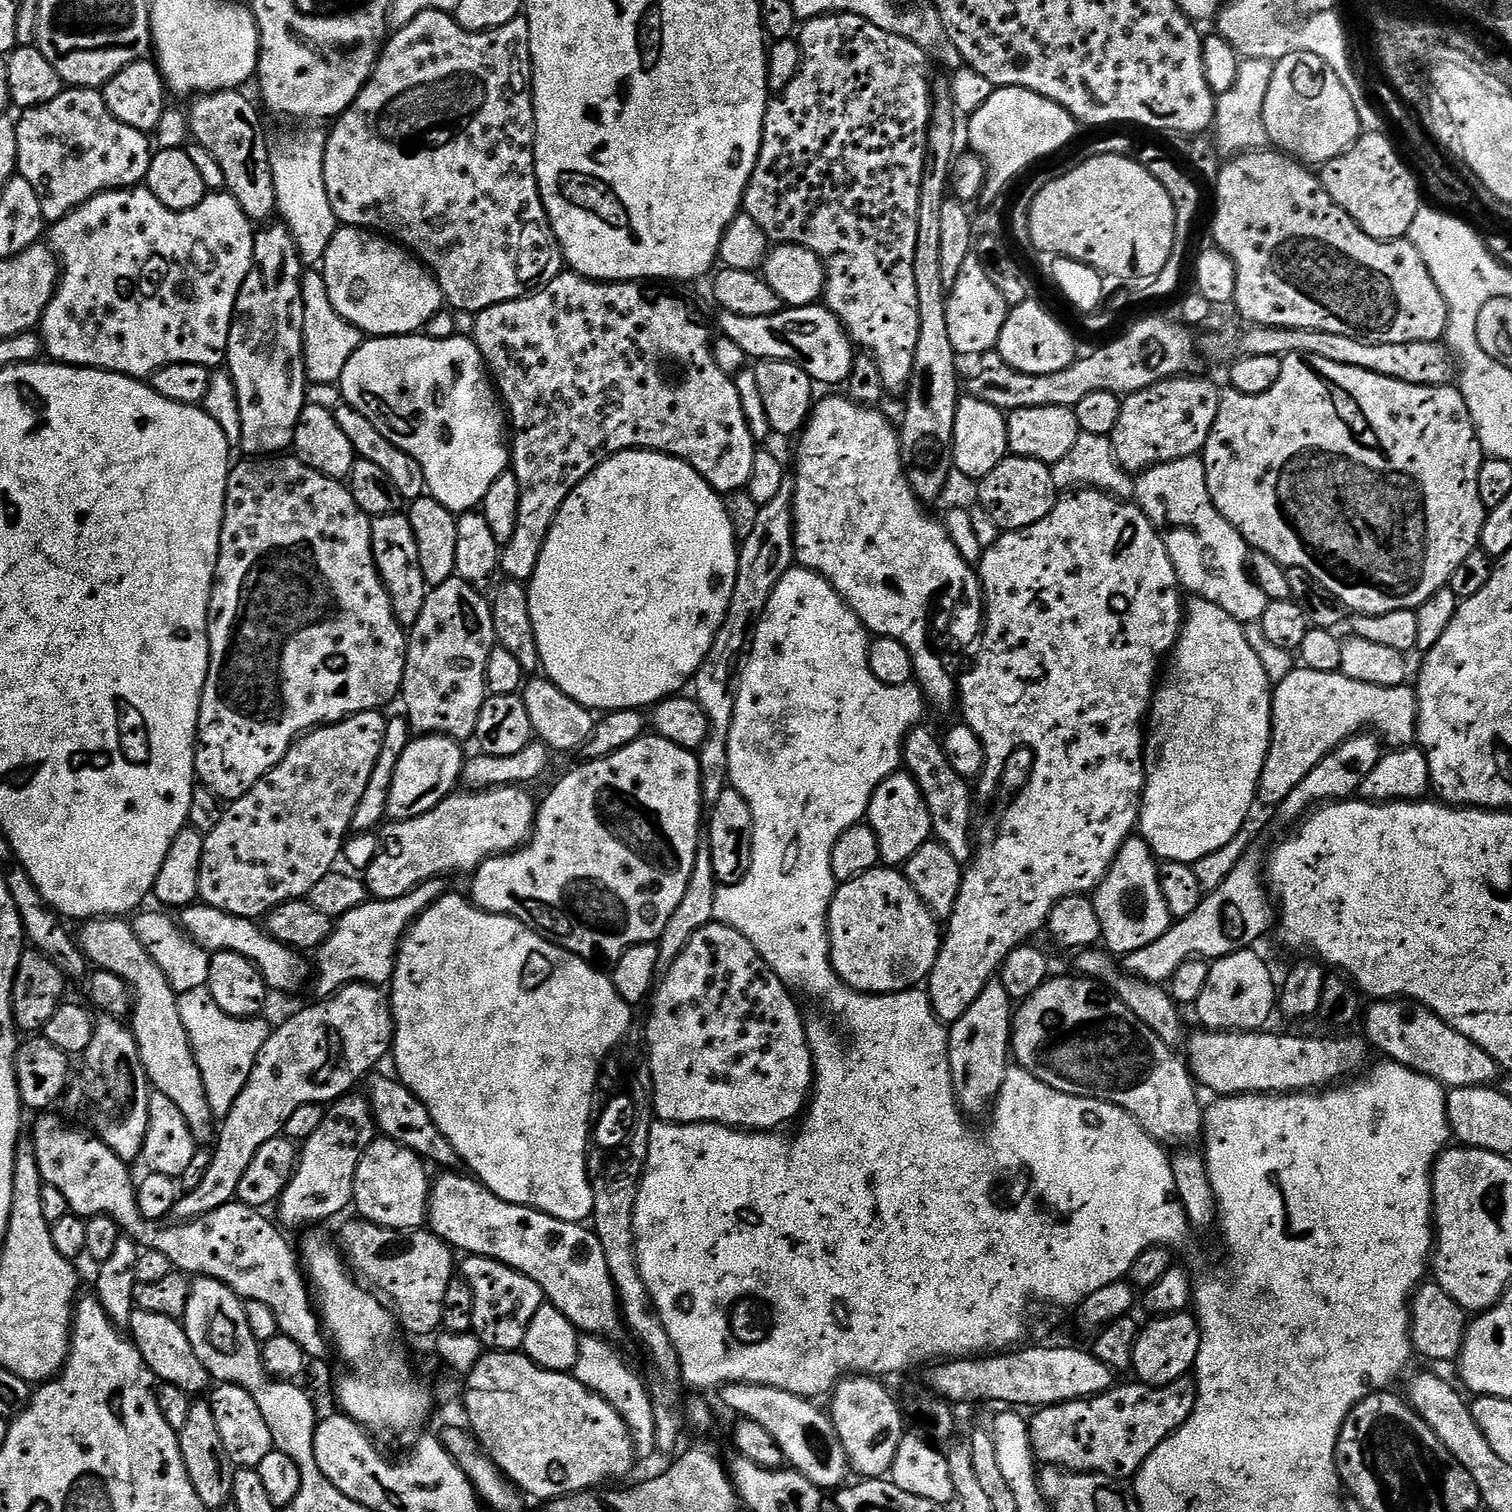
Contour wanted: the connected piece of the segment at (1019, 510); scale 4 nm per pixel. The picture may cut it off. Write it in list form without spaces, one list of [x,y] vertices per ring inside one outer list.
[[[1011,454],[978,481],[978,488],[985,514],[1004,532],[1017,532],[1026,526],[1034,526],[1034,522],[1042,522],[1042,518],[1054,510],[1058,499],[1058,490],[1054,486],[1049,465],[1034,458]]]

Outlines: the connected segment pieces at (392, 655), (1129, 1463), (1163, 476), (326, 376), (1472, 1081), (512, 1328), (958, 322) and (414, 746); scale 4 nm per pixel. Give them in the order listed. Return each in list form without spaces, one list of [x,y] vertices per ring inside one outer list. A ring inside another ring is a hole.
[[[277,454],[259,458],[240,458],[228,470],[224,521],[218,550],[216,583],[212,585],[212,601],[208,607],[208,645],[210,662],[204,693],[200,699],[200,721],[196,727],[196,774],[195,779],[210,789],[221,801],[231,802],[242,798],[268,773],[290,750],[295,740],[313,728],[337,724],[359,712],[375,712],[387,709],[392,699],[401,695],[404,686],[404,667],[408,653],[406,629],[394,618],[386,586],[378,574],[372,549],[372,521],[354,502],[347,483],[318,474],[306,466],[295,454]]]
[[[1186,1375],[1159,1386],[1131,1383],[1117,1383],[1085,1400],[1070,1400],[1035,1409],[1028,1420],[1031,1455],[1069,1472],[1090,1472],[1113,1478],[1135,1477],[1148,1455],[1190,1418],[1196,1405],[1196,1381]]]
[[[1187,456],[1147,468],[1136,476],[1134,500],[1162,538],[1170,554],[1170,562],[1174,562],[1181,589],[1185,593],[1192,592],[1188,594],[1193,597],[1214,602],[1214,606],[1222,606],[1226,614],[1247,626],[1244,633],[1250,646],[1254,646],[1254,654],[1258,654],[1262,662],[1262,670],[1266,670],[1273,685],[1280,684],[1282,678],[1292,673],[1293,653],[1273,646],[1258,623],[1262,614],[1266,614],[1269,600],[1252,578],[1247,542],[1242,534],[1238,534],[1238,530],[1234,530],[1234,526],[1230,526],[1230,522],[1226,522],[1226,518],[1222,518],[1222,514],[1218,514],[1210,498],[1203,459],[1200,456]]]
[[[316,270],[304,273],[304,365],[313,384],[336,384],[346,362],[359,350],[362,333],[338,314],[330,302],[323,275]]]
[[[1380,998],[1369,1004],[1372,1005],[1369,1008],[1367,1005],[1362,1016],[1365,1032],[1363,1035],[1375,1051],[1377,1048],[1381,1052],[1379,1054],[1381,1057],[1396,1060],[1399,1064],[1406,1065],[1407,1068],[1413,1068],[1416,1072],[1426,1074],[1448,1090],[1488,1086],[1497,1079],[1496,1060],[1490,1054],[1486,1054],[1486,1050],[1482,1050],[1482,1046],[1478,1046],[1473,1040],[1466,1038],[1466,1034],[1454,1030],[1454,1026],[1450,1026],[1441,1016],[1434,1014],[1425,1004],[1419,1004],[1417,1000],[1411,998]]]
[[[465,1255],[462,1260],[462,1275],[474,1294],[474,1322],[476,1333],[485,1349],[497,1352],[515,1352],[523,1349],[527,1327],[534,1314],[546,1301],[544,1291],[526,1274],[506,1266],[489,1256]]]
[[[974,254],[968,256],[949,291],[946,306],[946,326],[950,330],[950,342],[954,345],[957,357],[979,358],[993,351],[1002,334],[1002,326],[1006,326],[1009,311],[1006,298],[1002,298],[994,282],[990,282],[980,259]]]
[[[420,734],[408,743],[406,750],[402,754],[402,758],[398,758],[398,770],[394,770],[394,786],[390,786],[390,802],[388,803],[387,819],[395,822],[398,820],[413,820],[415,816],[421,816],[430,811],[431,808],[436,808],[447,796],[453,795],[454,789],[461,783],[464,775],[464,761],[466,759],[466,752],[463,752],[461,741],[450,738],[449,736],[438,736],[435,734]]]

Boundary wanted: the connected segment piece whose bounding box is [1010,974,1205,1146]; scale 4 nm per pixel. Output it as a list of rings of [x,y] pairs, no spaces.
[[[1079,974],[1071,975],[1053,975],[1015,1009],[1011,1059],[1034,1074],[1034,1078],[1062,1094],[1088,1096],[1091,1100],[1117,1104],[1141,1124],[1146,1134],[1165,1146],[1188,1146],[1199,1141],[1204,1130],[1205,1109],[1200,1108],[1200,1100],[1196,1097],[1198,1085],[1187,1063],[1181,1057],[1179,1060],[1170,1045],[1162,1042],[1162,1038],[1158,1038],[1158,1034],[1154,1034],[1154,1030],[1150,1030],[1150,1026],[1139,1020],[1111,991],[1105,990],[1097,981]]]

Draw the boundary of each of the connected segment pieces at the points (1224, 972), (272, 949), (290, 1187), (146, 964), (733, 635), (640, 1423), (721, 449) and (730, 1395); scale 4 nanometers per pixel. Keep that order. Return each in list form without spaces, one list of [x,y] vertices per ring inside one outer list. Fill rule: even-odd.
[[[1256,950],[1235,952],[1211,961],[1206,986],[1198,994],[1194,1011],[1203,1027],[1218,1032],[1255,1032],[1263,1029],[1278,1008],[1278,984],[1272,981],[1268,964]]]
[[[203,902],[189,904],[179,909],[178,924],[183,933],[197,946],[209,954],[213,952],[233,952],[242,954],[262,974],[265,985],[276,992],[292,992],[304,980],[304,960],[299,951],[278,942],[268,935],[255,919],[246,916],[235,916],[218,910]]]
[[[356,1095],[341,1096],[340,1099],[333,1100],[331,1104],[327,1105],[318,1130],[314,1130],[314,1134],[310,1134],[310,1138],[303,1141],[298,1152],[296,1172],[293,1173],[292,1180],[289,1181],[278,1201],[281,1225],[308,1224],[304,1226],[310,1226],[313,1225],[310,1223],[314,1220],[328,1220],[331,1216],[338,1215],[347,1204],[349,1207],[353,1203],[354,1174],[358,1170],[358,1162],[378,1136],[376,1121],[372,1118],[372,1108],[369,1107],[368,1101],[363,1095]]]
[[[97,918],[89,920],[83,925],[84,928],[78,932],[78,943],[89,961],[101,972],[113,972],[118,974],[128,984],[130,989],[130,1031],[136,1040],[138,1054],[140,1055],[140,1066],[144,1070],[147,1083],[155,1091],[166,1094],[178,1110],[182,1110],[182,1118],[186,1118],[186,1126],[196,1141],[211,1141],[214,1136],[214,1117],[210,1110],[210,1102],[206,1098],[206,1090],[202,1086],[202,1074],[198,1070],[198,1062],[192,1053],[190,1038],[186,1034],[186,1026],[182,1026],[182,1017],[178,1015],[178,995],[171,988],[166,975],[155,964],[154,958],[143,948],[142,942],[135,936],[131,923],[124,918]]]
[[[786,482],[782,490],[770,502],[760,505],[758,522],[750,538],[739,545],[740,561],[738,574],[734,582],[734,594],[730,602],[730,610],[714,638],[714,646],[710,646],[710,654],[702,662],[696,675],[690,681],[691,691],[702,706],[708,719],[708,741],[696,752],[700,767],[700,785],[705,805],[718,802],[718,794],[729,787],[728,778],[728,735],[734,718],[738,681],[742,671],[741,660],[750,644],[750,637],[756,627],[758,617],[766,610],[766,602],[770,602],[770,594],[774,594],[774,586],[793,567],[796,559],[794,546],[794,514],[792,513],[793,485]]]
[[[584,1334],[579,1337],[577,1364],[574,1375],[578,1382],[582,1382],[592,1392],[596,1392],[603,1400],[610,1402],[614,1410],[626,1422],[629,1431],[633,1436],[633,1447],[636,1449],[637,1457],[644,1460],[657,1451],[654,1434],[654,1410],[653,1402],[648,1394],[643,1377],[638,1373],[634,1374],[615,1348],[615,1343],[607,1339],[591,1334]]]
[[[565,270],[556,276],[549,284],[545,284],[543,288],[521,298],[521,300],[511,300],[510,302],[502,302],[498,306],[490,306],[486,310],[475,313],[476,325],[470,336],[475,340],[478,350],[484,359],[484,366],[490,373],[491,379],[494,381],[495,387],[498,389],[499,395],[502,397],[503,403],[506,405],[507,415],[510,417],[510,471],[518,478],[518,486],[520,487],[520,505],[518,506],[518,526],[514,526],[514,538],[510,538],[508,544],[503,545],[500,549],[500,567],[501,573],[510,580],[518,580],[527,582],[531,580],[534,570],[538,566],[538,558],[542,554],[542,546],[546,542],[546,538],[550,534],[552,524],[556,521],[558,510],[562,506],[562,502],[566,502],[566,498],[575,488],[579,486],[584,479],[589,476],[596,467],[602,462],[606,462],[612,456],[616,456],[619,452],[627,452],[629,450],[643,450],[645,452],[664,452],[667,456],[678,458],[682,462],[686,462],[693,470],[700,475],[715,492],[727,494],[730,492],[743,492],[747,489],[750,482],[750,470],[754,470],[754,458],[758,451],[758,441],[750,434],[750,426],[746,426],[746,414],[742,414],[742,398],[738,398],[738,390],[733,377],[724,373],[718,362],[714,360],[712,353],[712,345],[714,343],[713,333],[708,333],[708,328],[704,325],[704,316],[700,313],[700,308],[696,305],[696,300],[692,296],[683,296],[679,292],[679,287],[669,286],[664,282],[637,282],[634,280],[625,280],[623,282],[597,282],[595,280],[587,280],[586,277],[580,276],[571,270]]]
[[[734,1382],[721,1384],[718,1388],[720,1400],[737,1417],[758,1422],[776,1440],[782,1450],[785,1461],[795,1470],[802,1473],[808,1481],[816,1484],[821,1490],[836,1490],[849,1479],[850,1469],[846,1452],[838,1438],[831,1415],[822,1412],[811,1399],[795,1396],[781,1388],[762,1386],[761,1384],[747,1384]],[[845,1479],[845,1480],[844,1480]],[[844,1480],[844,1481],[843,1481]]]

